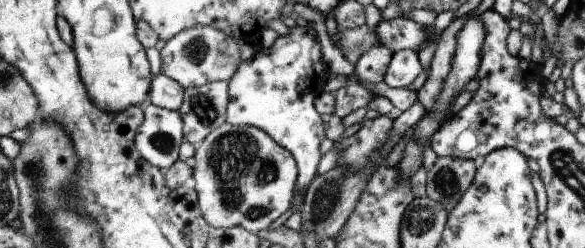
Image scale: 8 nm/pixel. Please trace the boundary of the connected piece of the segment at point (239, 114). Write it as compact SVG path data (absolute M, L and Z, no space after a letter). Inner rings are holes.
M293 28L289 34L278 37L271 48L258 51L251 60L243 61L229 82L227 112L227 122L265 130L281 146L292 151L300 170L297 190L305 195L316 179L324 155L321 144L327 138L315 100L324 92L330 68L323 60L322 44L313 33L313 30Z

